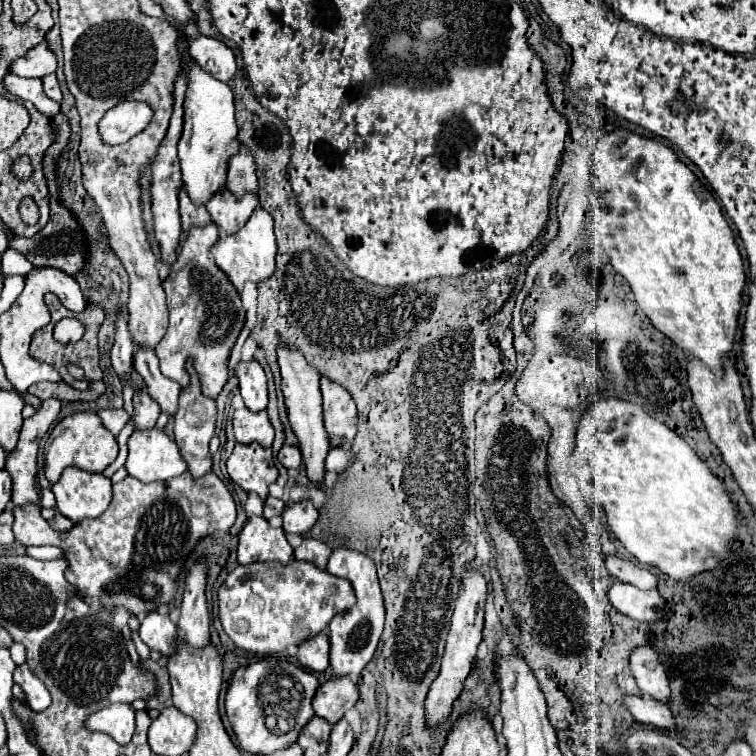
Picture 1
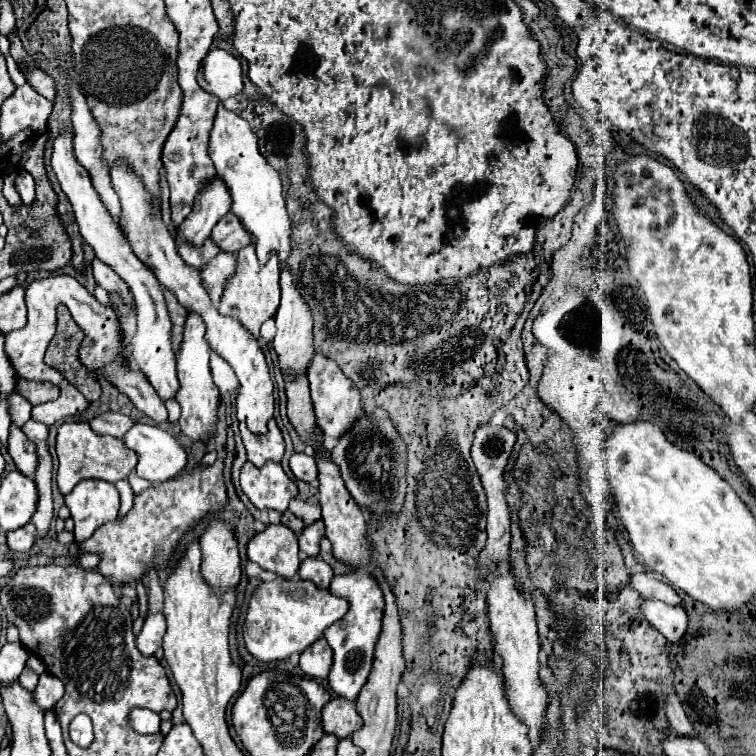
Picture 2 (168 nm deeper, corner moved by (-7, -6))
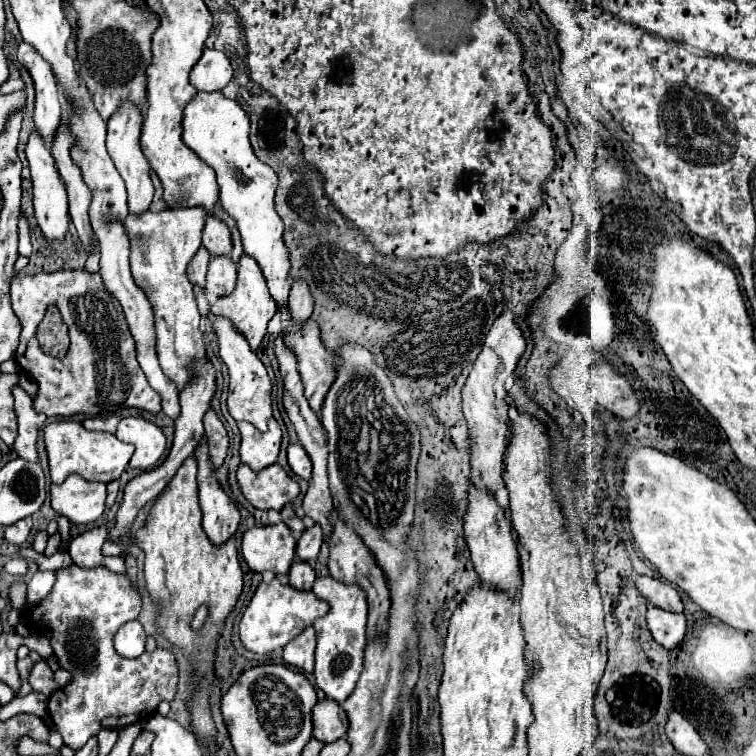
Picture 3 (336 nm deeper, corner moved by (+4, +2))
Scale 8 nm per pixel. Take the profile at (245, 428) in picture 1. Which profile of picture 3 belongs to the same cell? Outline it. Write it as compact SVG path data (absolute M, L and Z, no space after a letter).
M275 418L269 420L269 430L259 432L249 422L239 422L241 430L241 462L247 464L253 472L259 472L275 464L281 448L281 426Z

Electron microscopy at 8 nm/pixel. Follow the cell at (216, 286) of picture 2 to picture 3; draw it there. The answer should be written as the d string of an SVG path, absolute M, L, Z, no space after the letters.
M215 256L209 260L207 270L207 284L205 288L215 296L225 296L233 292L237 282L237 266L229 256Z

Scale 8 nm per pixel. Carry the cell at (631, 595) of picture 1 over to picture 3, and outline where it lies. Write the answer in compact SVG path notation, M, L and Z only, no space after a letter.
M655 606L647 608L647 626L653 640L667 650L675 650L683 642L687 630L683 614L673 614Z

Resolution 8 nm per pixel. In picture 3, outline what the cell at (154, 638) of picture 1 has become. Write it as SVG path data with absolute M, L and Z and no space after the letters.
M131 620L127 624L123 624L117 634L115 634L115 650L123 656L123 658L137 658L145 652L145 630L137 620Z

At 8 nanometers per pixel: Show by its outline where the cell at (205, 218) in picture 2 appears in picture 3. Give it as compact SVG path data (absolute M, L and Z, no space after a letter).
M167 208L163 212L143 212L139 216L129 214L123 226L131 244L131 274L135 284L145 292L153 306L157 326L157 354L163 372L175 380L183 390L193 372L189 364L205 358L203 332L199 330L201 314L193 294L193 286L187 280L185 268L201 246L201 232L205 226L203 208Z

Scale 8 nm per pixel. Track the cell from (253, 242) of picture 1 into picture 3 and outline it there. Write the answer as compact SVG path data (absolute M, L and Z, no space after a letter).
M245 254L241 256L239 276L237 276L237 288L233 290L233 294L219 298L211 306L211 312L215 316L225 316L227 320L231 320L231 324L237 326L237 330L247 338L247 342L253 348L253 352L259 350L259 346L263 342L263 336L267 334L267 324L273 318L273 314L277 312L277 304L271 300L267 284L265 284L265 278L261 274L261 268L257 266L257 262L253 258L249 258Z

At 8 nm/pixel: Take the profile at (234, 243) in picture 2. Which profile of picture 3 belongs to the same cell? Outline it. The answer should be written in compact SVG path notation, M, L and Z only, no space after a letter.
M209 218L203 228L203 246L211 256L229 256L233 248L229 228L221 220Z

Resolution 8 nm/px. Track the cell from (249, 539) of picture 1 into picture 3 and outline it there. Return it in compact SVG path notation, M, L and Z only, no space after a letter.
M279 522L275 526L253 526L243 534L243 542L241 542L241 552L245 562L249 564L249 568L253 572L275 572L275 574L287 574L289 566L293 562L295 556L295 538L291 536L291 530Z

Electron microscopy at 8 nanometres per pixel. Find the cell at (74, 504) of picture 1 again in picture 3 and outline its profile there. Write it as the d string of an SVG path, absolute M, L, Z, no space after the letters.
M69 476L63 484L51 484L51 506L71 524L91 524L105 510L107 486L87 482L83 476Z

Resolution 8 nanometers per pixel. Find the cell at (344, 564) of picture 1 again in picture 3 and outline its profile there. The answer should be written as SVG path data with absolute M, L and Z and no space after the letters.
M331 576L317 578L313 592L319 600L329 604L329 612L319 618L313 628L317 632L317 650L315 650L315 684L331 700L343 704L353 692L363 664L365 650L365 624L367 624L367 600L365 592L359 586L347 586Z

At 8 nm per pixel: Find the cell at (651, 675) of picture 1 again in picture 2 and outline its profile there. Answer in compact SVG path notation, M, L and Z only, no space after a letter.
M672 694L668 698L668 704L664 704L664 706L666 706L666 716L668 716L668 722L670 722L670 728L676 730L676 734L696 736L696 732L694 732L694 728L692 728L692 724L690 724L690 720L688 720L688 716L686 716L676 694Z

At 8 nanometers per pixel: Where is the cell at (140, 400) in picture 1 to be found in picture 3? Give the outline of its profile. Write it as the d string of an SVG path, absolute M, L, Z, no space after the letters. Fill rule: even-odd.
M79 268L35 276L17 274L11 280L11 302L23 326L15 358L39 384L35 398L37 412L47 416L97 416L119 408L141 408L155 414L161 412L161 396L149 388L149 382L137 364L135 340L129 332L123 308L117 304L117 298L103 288L99 272ZM49 306L57 306L63 322L69 326L71 348L65 358L45 356L36 338L38 325Z

